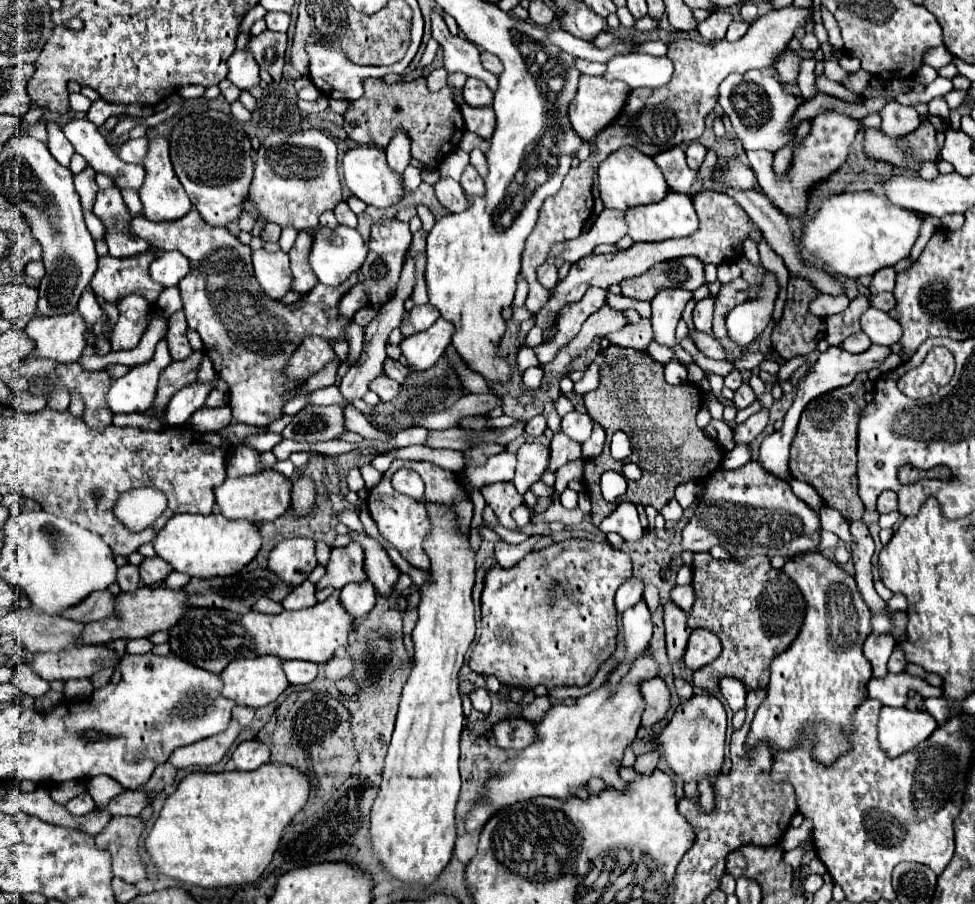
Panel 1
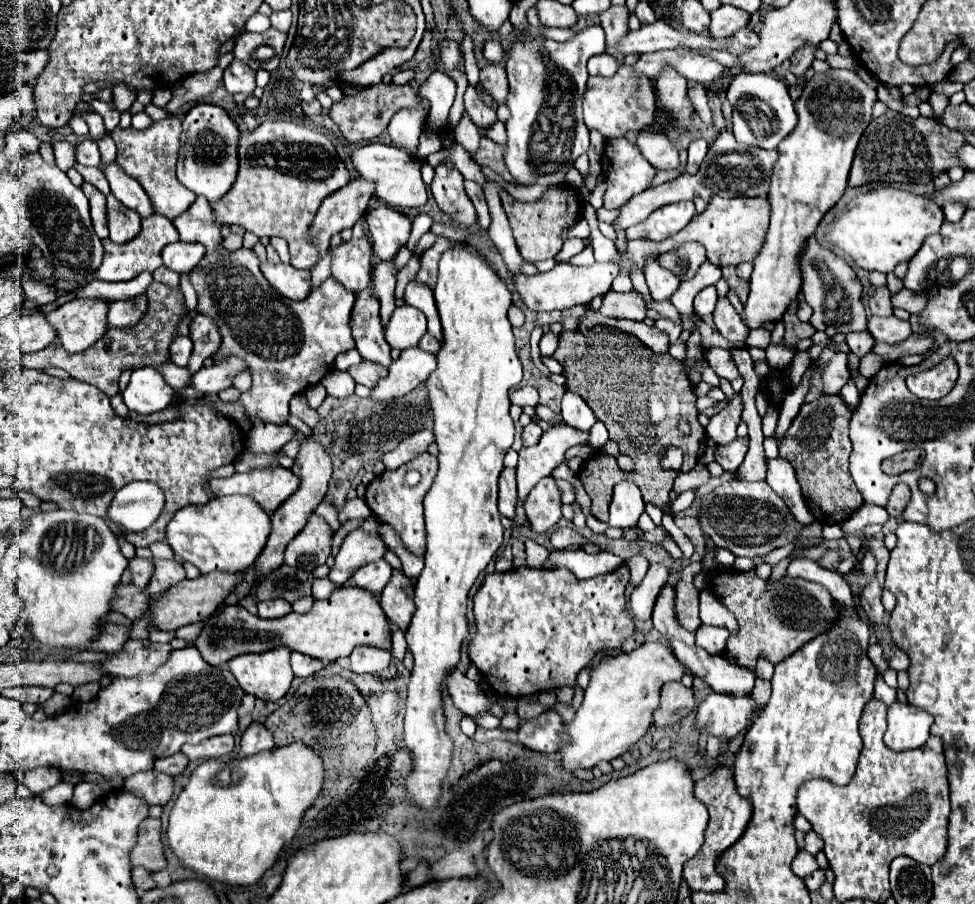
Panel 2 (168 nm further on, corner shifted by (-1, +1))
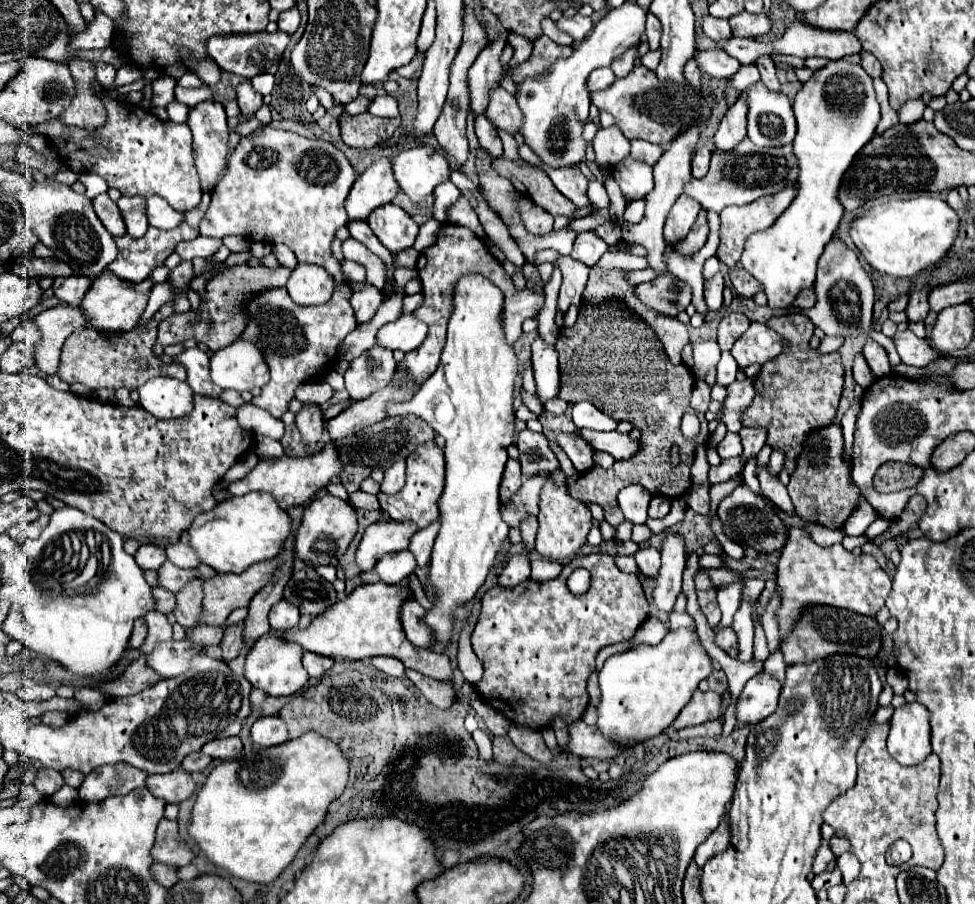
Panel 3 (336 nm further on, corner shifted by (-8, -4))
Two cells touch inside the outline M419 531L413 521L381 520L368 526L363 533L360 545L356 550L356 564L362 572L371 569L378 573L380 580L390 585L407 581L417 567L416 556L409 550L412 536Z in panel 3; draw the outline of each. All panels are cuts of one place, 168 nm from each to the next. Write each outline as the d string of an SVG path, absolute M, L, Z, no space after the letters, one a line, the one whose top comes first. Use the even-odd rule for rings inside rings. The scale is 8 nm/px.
M381 520L368 526L356 550L356 564L362 572L374 569L386 553L409 549L412 536L419 531L413 521Z
M404 549L404 551L386 553L378 560L374 566L374 571L378 573L381 581L394 585L407 581L416 567L416 556L409 549Z

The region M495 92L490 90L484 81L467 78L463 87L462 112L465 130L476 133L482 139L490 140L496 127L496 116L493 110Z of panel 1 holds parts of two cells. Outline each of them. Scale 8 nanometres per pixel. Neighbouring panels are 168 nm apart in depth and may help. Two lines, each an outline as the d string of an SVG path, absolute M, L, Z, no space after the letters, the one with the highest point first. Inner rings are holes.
M467 78L463 87L462 103L470 107L481 108L493 106L495 92L490 90L484 81L475 78Z
M460 103L465 130L476 133L482 139L490 140L496 127L496 116L493 106L474 108L465 103Z

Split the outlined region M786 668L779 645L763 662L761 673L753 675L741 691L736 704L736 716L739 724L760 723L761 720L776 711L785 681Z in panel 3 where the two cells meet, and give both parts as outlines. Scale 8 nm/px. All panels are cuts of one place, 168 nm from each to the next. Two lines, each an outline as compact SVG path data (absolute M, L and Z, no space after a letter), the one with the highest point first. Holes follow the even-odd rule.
M777 646L777 649L771 651L763 662L763 670L765 673L771 673L771 675L776 676L779 683L783 684L785 681L785 670L787 666L785 664L781 646Z
M771 673L753 675L741 691L736 704L736 716L739 724L754 725L760 723L776 711L783 684Z

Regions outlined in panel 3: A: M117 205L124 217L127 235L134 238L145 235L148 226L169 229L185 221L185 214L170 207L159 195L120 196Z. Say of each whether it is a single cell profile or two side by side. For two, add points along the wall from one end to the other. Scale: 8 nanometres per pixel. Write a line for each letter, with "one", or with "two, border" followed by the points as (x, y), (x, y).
A: two, border (146, 198), (146, 217), (149, 225)

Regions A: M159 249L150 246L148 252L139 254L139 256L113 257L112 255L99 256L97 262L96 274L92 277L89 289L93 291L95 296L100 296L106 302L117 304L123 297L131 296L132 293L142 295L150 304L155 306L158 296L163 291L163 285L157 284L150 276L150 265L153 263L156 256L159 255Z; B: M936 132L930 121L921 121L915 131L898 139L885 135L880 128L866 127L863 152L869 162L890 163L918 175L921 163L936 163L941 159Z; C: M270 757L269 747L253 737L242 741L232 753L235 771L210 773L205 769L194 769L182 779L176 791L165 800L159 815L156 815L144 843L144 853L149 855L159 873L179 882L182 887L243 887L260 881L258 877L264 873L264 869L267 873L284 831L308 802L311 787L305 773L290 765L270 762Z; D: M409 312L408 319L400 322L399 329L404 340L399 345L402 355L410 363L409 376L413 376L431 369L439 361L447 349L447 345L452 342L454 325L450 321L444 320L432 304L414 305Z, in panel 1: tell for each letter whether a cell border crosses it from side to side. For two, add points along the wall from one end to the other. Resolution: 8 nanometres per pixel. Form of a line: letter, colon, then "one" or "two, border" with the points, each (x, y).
A: one
B: one
C: two, border (269, 762), (250, 770), (236, 770)
D: two, border (440, 316), (429, 327), (404, 339)

